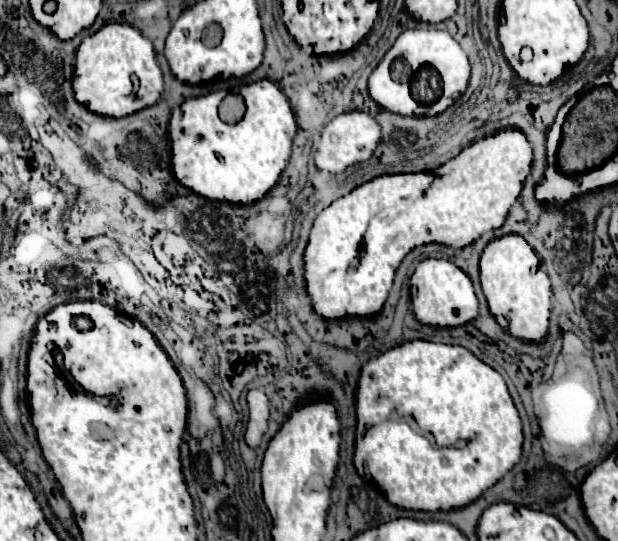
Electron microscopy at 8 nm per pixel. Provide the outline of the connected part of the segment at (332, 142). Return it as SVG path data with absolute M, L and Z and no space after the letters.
M358 110L344 112L336 116L332 122L328 122L326 128L322 130L320 146L316 152L316 166L324 172L344 172L348 166L368 160L378 142L380 142L380 128L370 114Z

